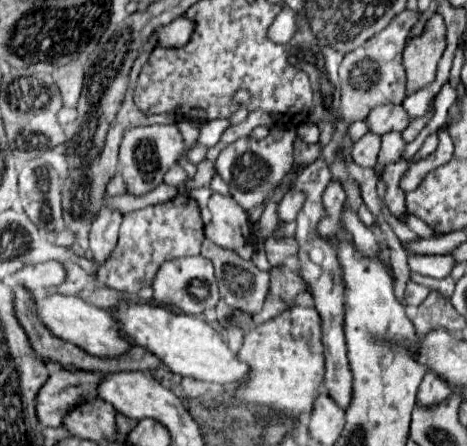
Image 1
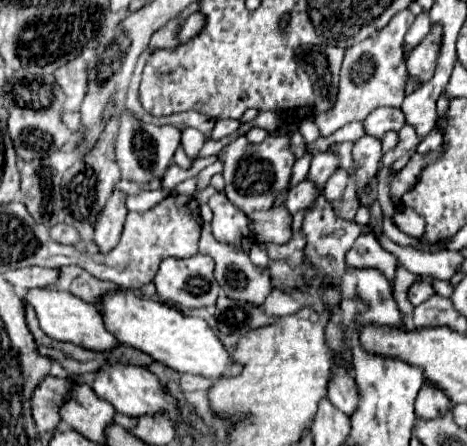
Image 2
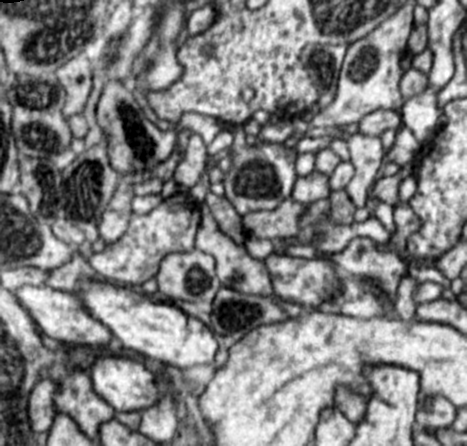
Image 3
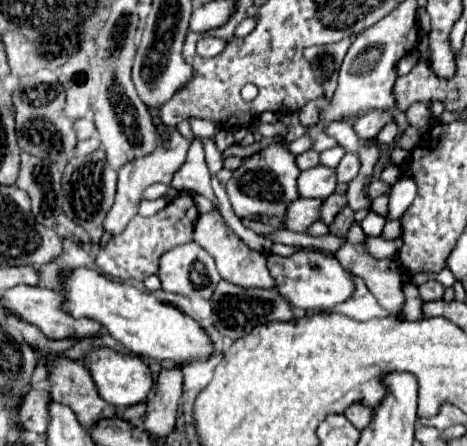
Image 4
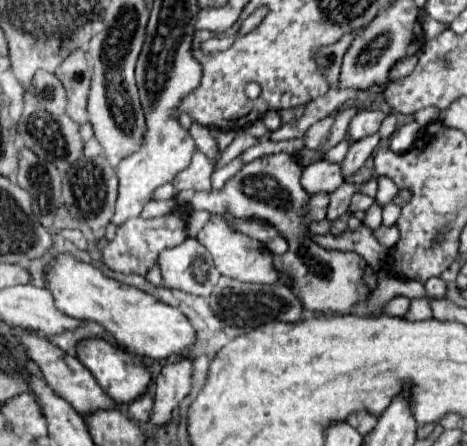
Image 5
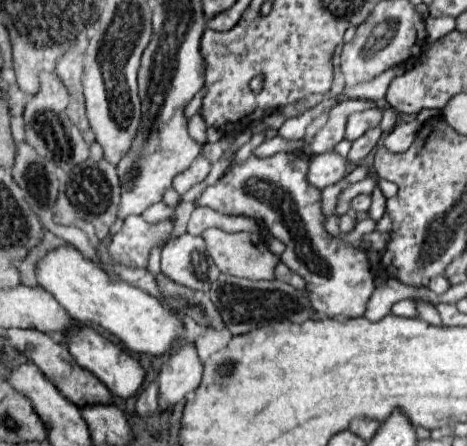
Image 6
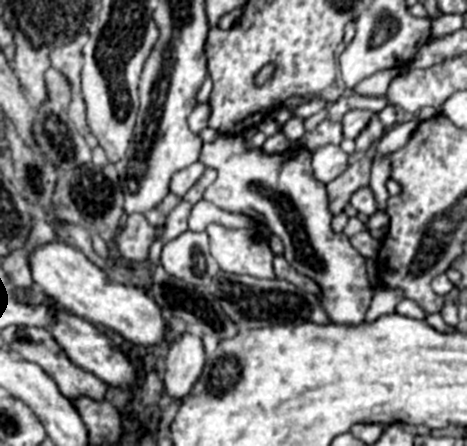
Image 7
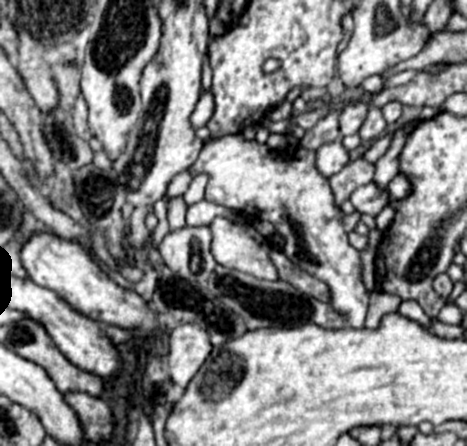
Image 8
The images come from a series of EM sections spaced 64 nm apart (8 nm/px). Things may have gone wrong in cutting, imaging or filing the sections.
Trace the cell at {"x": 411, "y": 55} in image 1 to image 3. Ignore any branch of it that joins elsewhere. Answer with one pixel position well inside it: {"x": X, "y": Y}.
{"x": 423, "y": 63}

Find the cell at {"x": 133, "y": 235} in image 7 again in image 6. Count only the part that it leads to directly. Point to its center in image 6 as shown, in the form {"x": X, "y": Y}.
{"x": 130, "y": 248}

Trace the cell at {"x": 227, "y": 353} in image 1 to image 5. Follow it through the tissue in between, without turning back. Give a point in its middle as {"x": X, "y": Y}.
{"x": 141, "y": 324}

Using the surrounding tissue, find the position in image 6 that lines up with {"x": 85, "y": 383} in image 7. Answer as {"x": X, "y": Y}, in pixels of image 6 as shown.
{"x": 85, "y": 383}

